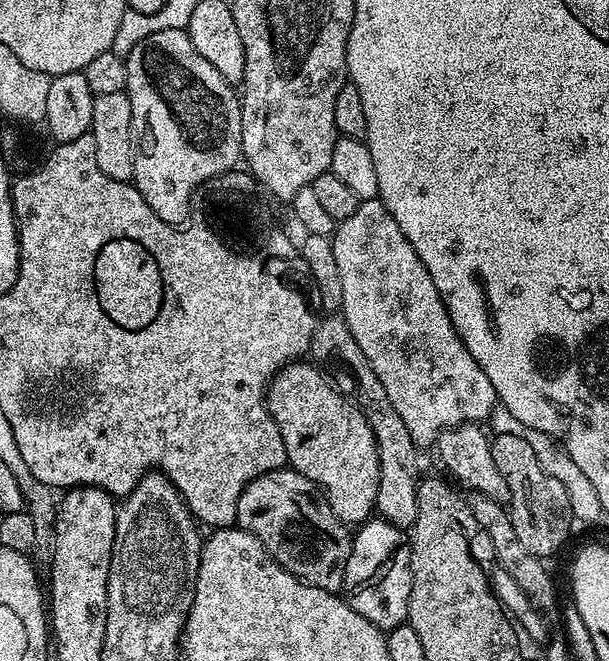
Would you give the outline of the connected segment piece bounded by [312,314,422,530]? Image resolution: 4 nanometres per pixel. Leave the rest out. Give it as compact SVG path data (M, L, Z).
M325 315L317 323L312 342L315 351L320 351L324 356L333 356L338 363L345 364L352 371L352 384L356 387L357 396L355 399L363 408L364 417L370 422L370 430L378 446L380 478L375 511L394 526L405 530L411 529L412 523L418 518L418 486L422 479L421 449L416 447L414 438L410 438L410 430L406 430L406 422L402 422L398 410L394 410L394 406L390 404L390 398L386 395L382 382L378 382L378 374L374 374L370 362L366 362L366 354L362 354L358 342L354 342L354 334L350 334L343 315Z

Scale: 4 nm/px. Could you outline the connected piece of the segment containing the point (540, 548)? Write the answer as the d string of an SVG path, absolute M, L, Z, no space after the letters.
M514 434L493 435L492 453L494 463L498 466L498 474L506 478L506 486L510 490L507 507L510 509L512 525L518 534L525 550L541 558L549 558L568 540L572 532L574 517L570 506L570 494L558 478L550 478L546 470L542 470L542 462L538 462L538 454L526 438L518 438Z

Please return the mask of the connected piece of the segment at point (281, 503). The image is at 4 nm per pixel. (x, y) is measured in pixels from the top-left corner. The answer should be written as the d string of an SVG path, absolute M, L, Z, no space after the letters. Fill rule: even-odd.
M285 466L279 468L277 472L267 472L254 478L254 482L250 482L246 490L242 490L242 498L238 498L236 524L245 528L247 532L253 532L258 542L262 542L269 557L281 564L287 572L297 576L299 580L324 588L327 592L339 593L343 589L353 533L349 525L343 524L334 514L334 510L330 510L328 501L324 499L324 493L318 485L303 476L301 472Z

